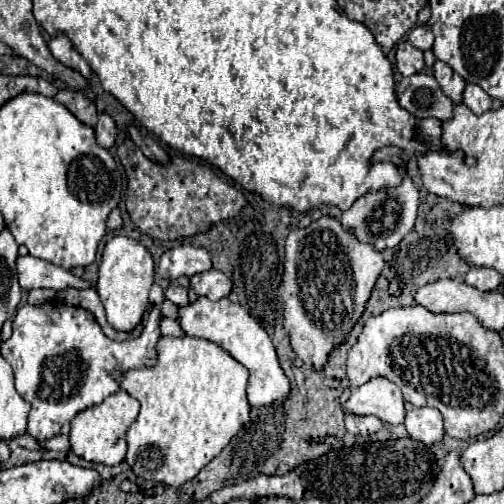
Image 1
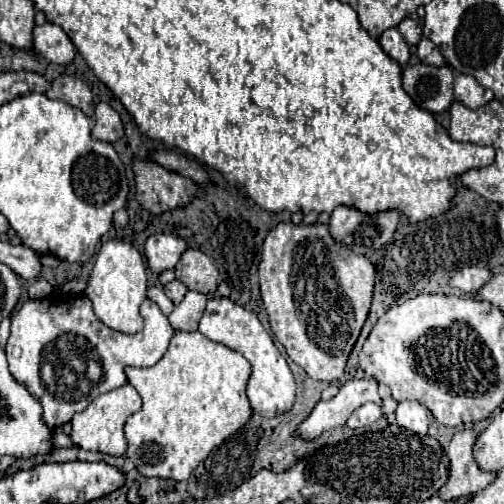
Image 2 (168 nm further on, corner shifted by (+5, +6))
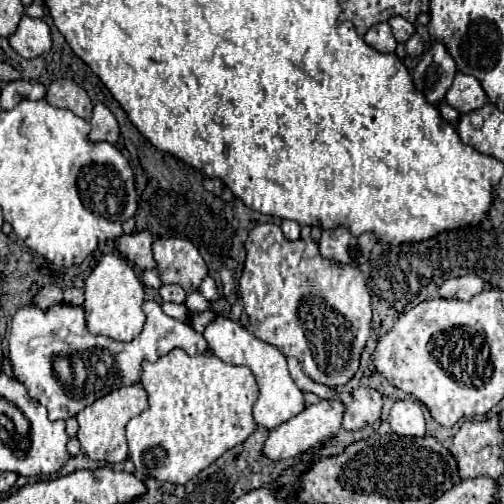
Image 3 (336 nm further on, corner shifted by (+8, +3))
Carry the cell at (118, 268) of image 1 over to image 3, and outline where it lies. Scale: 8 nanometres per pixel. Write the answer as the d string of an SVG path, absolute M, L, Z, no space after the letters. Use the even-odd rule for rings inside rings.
M106 254L98 266L92 270L84 284L84 312L86 312L86 326L92 334L102 334L114 340L134 340L144 328L144 286L136 278L132 264L122 258L120 254Z

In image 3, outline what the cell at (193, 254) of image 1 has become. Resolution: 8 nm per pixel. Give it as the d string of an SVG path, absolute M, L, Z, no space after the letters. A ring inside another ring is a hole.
M138 232L138 234L124 234L114 240L114 248L124 256L128 262L142 270L156 268L154 256L152 256L152 242L154 242L152 232Z

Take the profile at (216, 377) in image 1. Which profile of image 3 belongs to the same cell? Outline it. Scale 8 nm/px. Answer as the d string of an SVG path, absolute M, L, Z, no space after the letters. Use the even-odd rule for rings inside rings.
M180 348L170 350L154 364L144 362L142 368L144 372L140 384L148 392L150 408L126 424L126 438L130 446L130 458L136 470L144 476L172 484L186 484L192 476L210 466L226 450L242 444L254 432L256 422L252 418L252 406L258 398L258 384L250 368L226 364L214 354L188 356Z

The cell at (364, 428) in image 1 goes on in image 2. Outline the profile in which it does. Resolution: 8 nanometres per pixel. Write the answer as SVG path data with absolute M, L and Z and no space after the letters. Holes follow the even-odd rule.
M365 403L363 407L359 407L349 419L347 419L347 427L357 429L357 427L365 427L375 423L379 417L383 417L381 407L377 403Z

